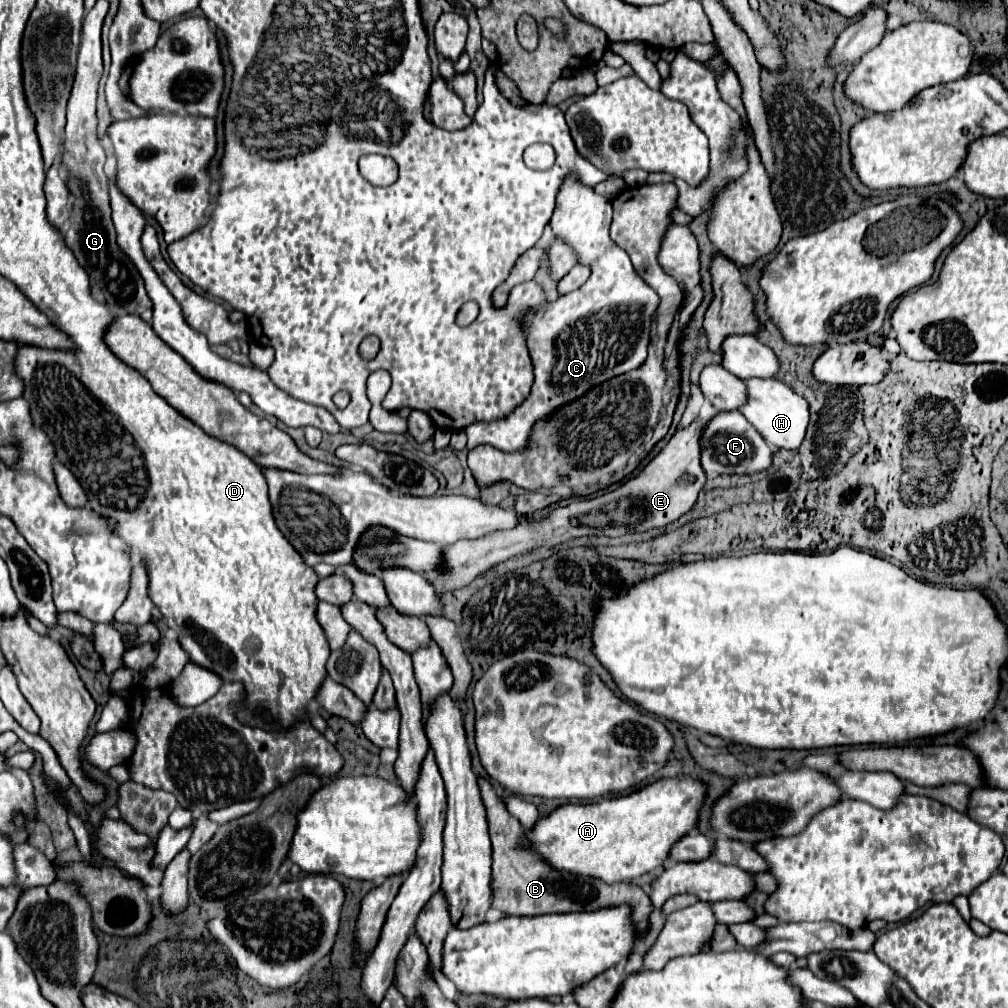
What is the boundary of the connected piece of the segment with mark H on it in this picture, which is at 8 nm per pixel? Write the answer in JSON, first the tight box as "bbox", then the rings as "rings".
{"bbox":[740,379,810,451],"rings":[[[748,379],[746,387],[748,387],[748,403],[740,409],[744,417],[756,427],[756,431],[768,441],[772,449],[796,451],[804,441],[806,427],[810,421],[808,401],[778,379]]]}

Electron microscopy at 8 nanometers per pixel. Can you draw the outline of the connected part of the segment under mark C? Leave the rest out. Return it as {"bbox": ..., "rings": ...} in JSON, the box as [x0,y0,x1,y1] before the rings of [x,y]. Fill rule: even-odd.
{"bbox":[466,173,658,453],"rings":[[[574,173],[566,175],[556,195],[556,209],[550,225],[556,237],[562,237],[574,247],[580,255],[580,263],[592,267],[592,275],[581,288],[562,295],[558,301],[527,311],[528,349],[534,363],[532,393],[504,421],[468,425],[466,435],[470,451],[478,445],[492,445],[506,453],[528,449],[532,429],[540,419],[550,419],[556,407],[572,403],[572,399],[588,393],[594,385],[640,367],[648,357],[650,327],[658,297],[636,273],[628,253],[610,239],[610,221],[612,201],[580,183]],[[618,307],[624,307],[624,315],[602,315]],[[580,325],[582,333],[568,333],[572,327],[578,329]]]}

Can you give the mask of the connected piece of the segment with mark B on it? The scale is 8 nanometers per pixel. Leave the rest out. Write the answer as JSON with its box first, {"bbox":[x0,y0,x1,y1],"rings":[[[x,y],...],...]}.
{"bbox":[478,779,652,923],"rings":[[[478,779],[482,791],[482,803],[486,807],[488,831],[494,849],[492,865],[492,889],[494,901],[492,907],[504,915],[544,915],[544,913],[568,913],[568,911],[596,911],[602,907],[614,907],[628,903],[632,905],[632,917],[642,923],[652,911],[648,895],[630,883],[604,883],[600,879],[588,879],[584,875],[572,875],[568,871],[556,871],[544,859],[538,859],[538,853],[532,845],[524,841],[524,829],[518,819],[514,819],[502,797],[486,779]]]}

